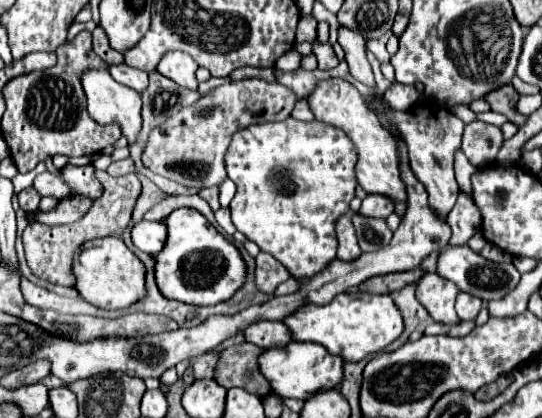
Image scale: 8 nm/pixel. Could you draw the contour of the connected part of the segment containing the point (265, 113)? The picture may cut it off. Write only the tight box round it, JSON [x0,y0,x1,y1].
[142,79,294,189]

